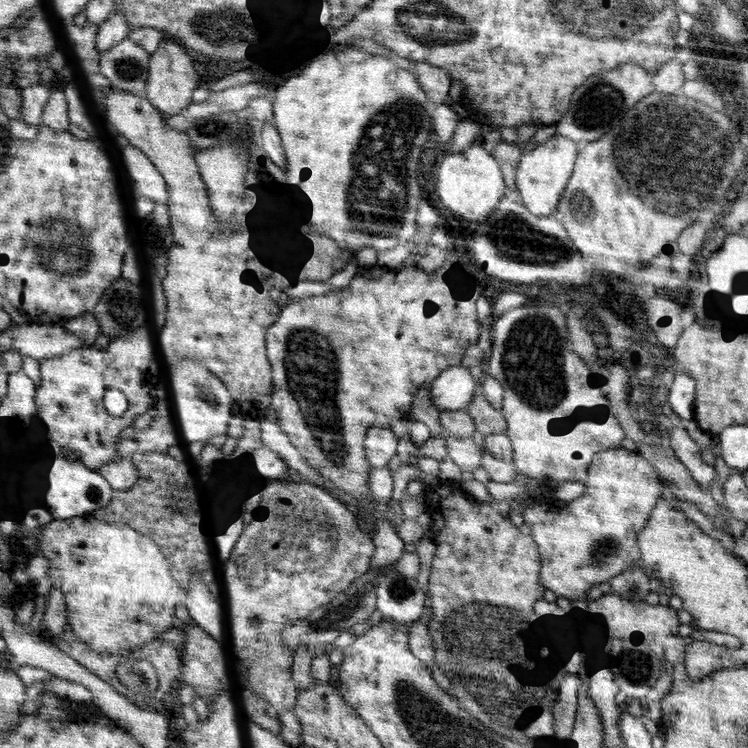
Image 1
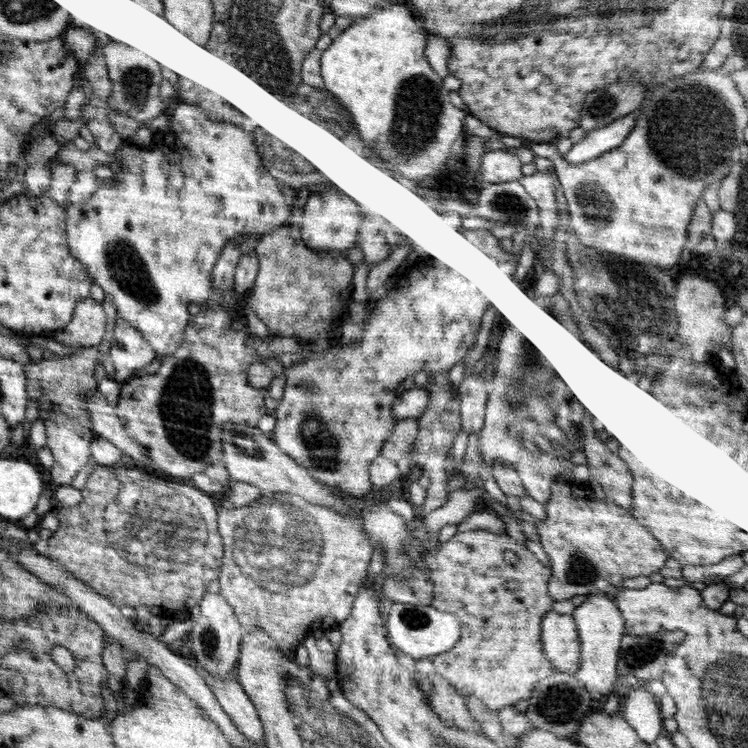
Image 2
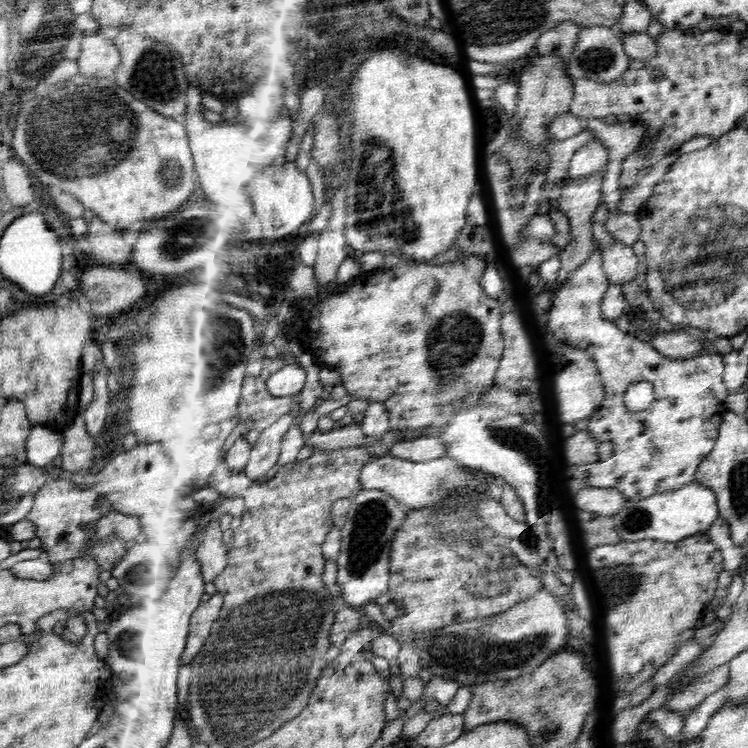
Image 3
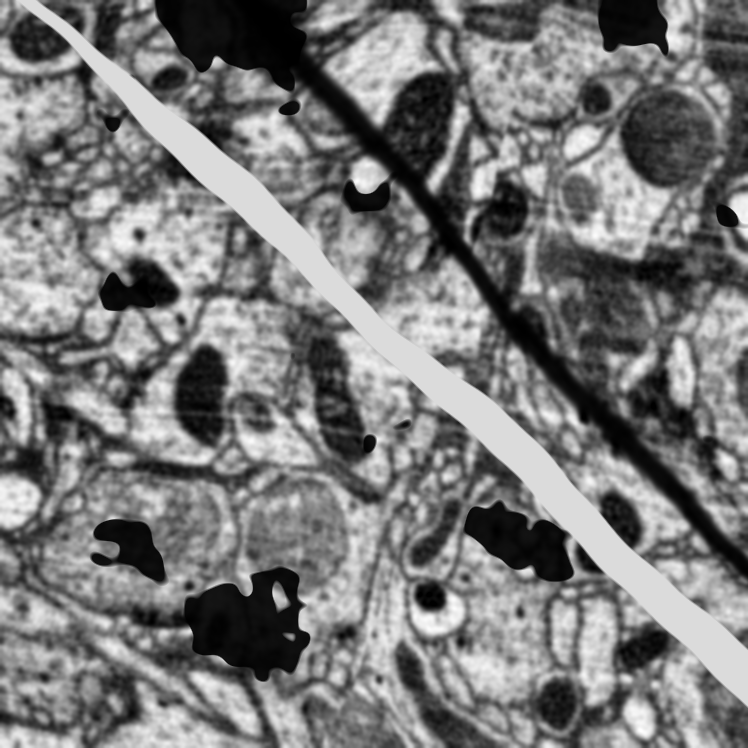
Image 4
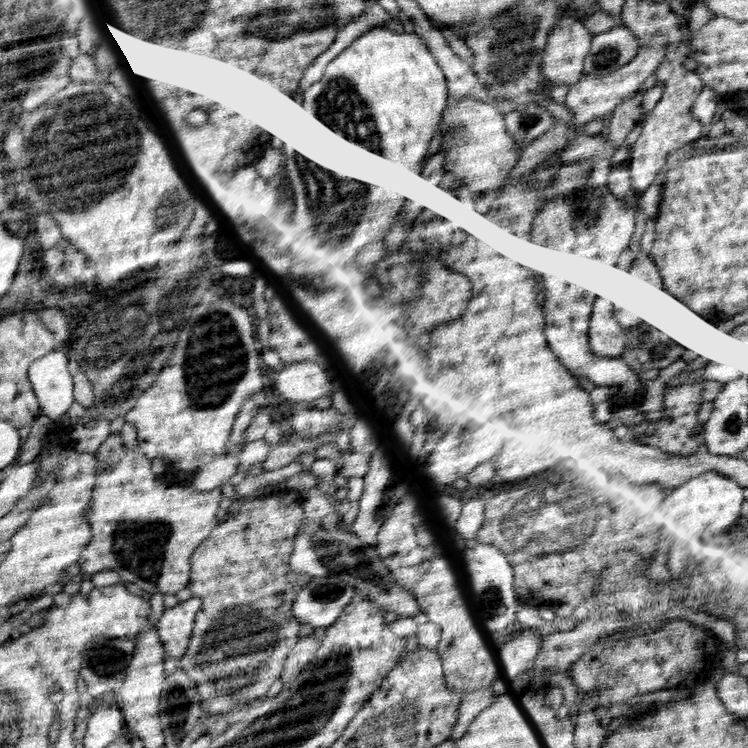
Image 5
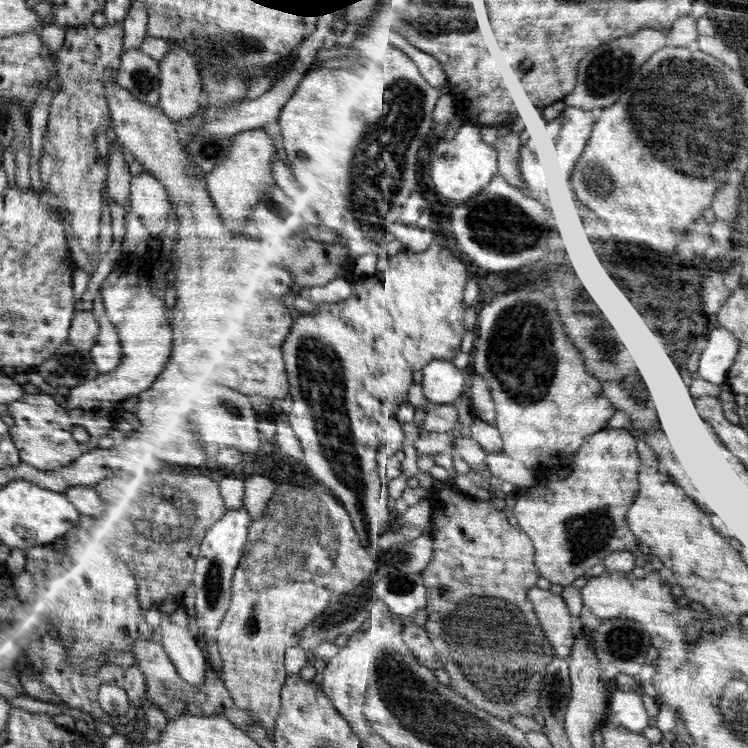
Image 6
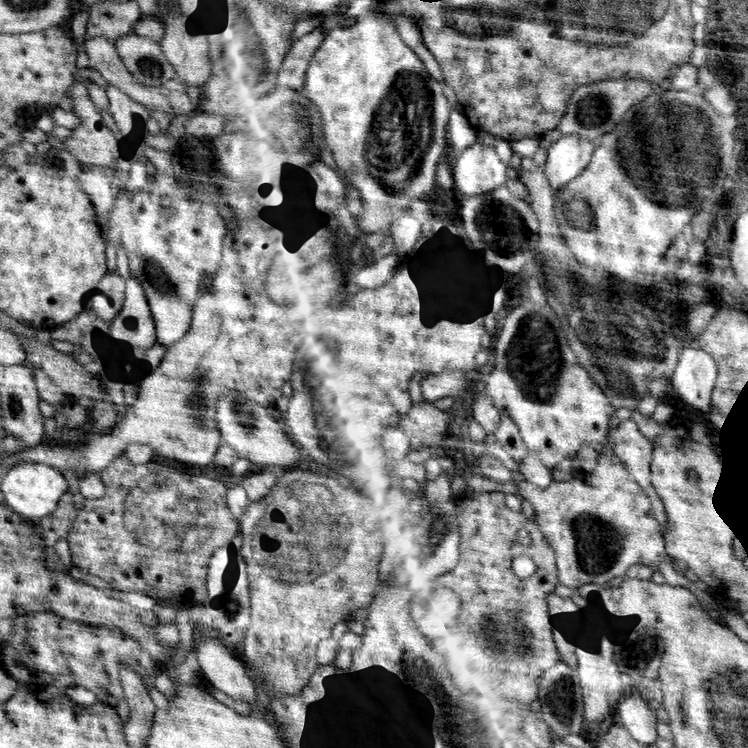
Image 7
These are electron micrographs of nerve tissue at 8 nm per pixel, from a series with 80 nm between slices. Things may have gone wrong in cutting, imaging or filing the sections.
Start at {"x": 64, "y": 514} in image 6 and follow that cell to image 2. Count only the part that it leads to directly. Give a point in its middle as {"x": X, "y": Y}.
{"x": 11, "y": 488}

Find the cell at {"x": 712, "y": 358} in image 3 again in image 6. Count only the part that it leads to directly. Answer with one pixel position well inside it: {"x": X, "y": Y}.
{"x": 43, "y": 421}

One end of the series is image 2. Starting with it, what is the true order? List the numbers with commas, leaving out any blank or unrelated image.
2, 4, 7, 5, 6, 1, 3

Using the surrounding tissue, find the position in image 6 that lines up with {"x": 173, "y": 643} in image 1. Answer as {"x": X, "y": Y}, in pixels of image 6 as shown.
{"x": 143, "y": 670}

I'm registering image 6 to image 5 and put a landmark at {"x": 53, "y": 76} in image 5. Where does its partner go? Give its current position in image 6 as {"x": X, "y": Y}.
{"x": 716, "y": 41}

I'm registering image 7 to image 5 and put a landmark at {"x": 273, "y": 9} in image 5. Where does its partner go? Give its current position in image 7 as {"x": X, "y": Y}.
{"x": 477, "y": 8}

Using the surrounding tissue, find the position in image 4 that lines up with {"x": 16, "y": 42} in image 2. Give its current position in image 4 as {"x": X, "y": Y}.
{"x": 32, "y": 78}

